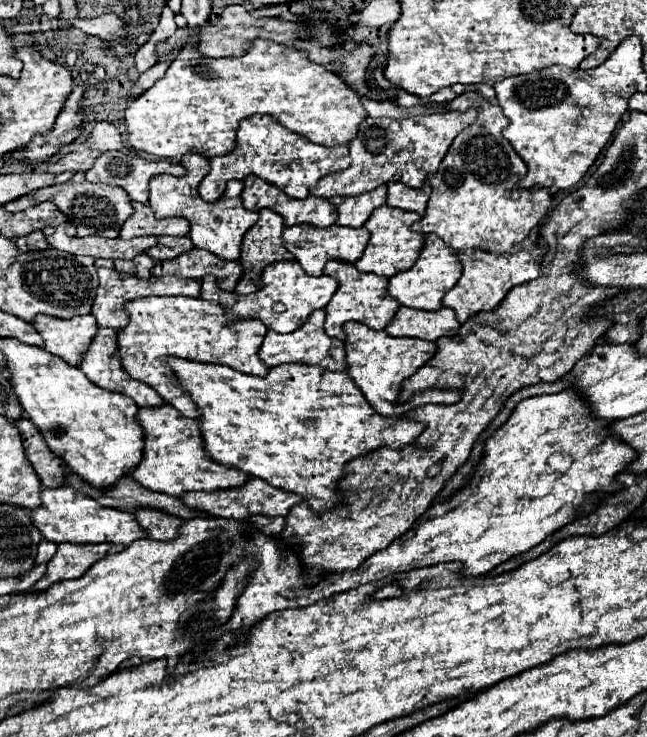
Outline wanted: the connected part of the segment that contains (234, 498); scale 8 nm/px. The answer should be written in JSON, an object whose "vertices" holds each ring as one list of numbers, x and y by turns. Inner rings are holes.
{"vertices":[[252,477,246,485,236,487,236,489,224,489,224,491,214,491,214,493,184,493,182,501,198,511,204,511,212,517,226,517,226,519,248,519,252,515,268,515,268,517,286,517,290,507,296,503,302,503,304,497,302,495,294,495,288,491,282,491,278,487,268,485,264,479]]}

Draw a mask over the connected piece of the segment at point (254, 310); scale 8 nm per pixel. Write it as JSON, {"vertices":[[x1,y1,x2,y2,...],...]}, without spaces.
{"vertices":[[280,261,280,263,266,267,262,273,262,281,264,281,264,287,258,289,256,293,238,295,238,293,222,291,216,285,214,275,206,275,202,279,202,299,224,305,228,309,226,317,230,317,230,319,252,317,252,319,260,319,268,329,272,329,276,333,292,333,306,323,306,319,310,317,312,311,324,309,338,289,338,281,334,277,328,277,328,275,312,277,306,271,302,271,302,267,296,261,288,261,288,263]]}

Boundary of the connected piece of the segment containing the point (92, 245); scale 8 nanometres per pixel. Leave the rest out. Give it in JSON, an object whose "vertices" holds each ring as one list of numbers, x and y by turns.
{"vertices":[[64,225,56,227,54,235,48,237,48,243,54,249,62,249,72,255,90,255,106,259,134,259,136,255,148,251,158,243,156,237,136,237,130,241,124,239,104,239,104,237,68,237]]}

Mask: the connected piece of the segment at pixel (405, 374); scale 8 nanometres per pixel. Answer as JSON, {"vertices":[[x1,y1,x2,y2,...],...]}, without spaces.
{"vertices":[[346,323,344,325,346,331,346,357,348,357,348,375,356,381,356,385,362,389,364,397,368,399,368,403,386,417,392,415,402,415,410,409,404,407,396,407,398,405,398,397,402,391,402,383,404,379,408,379,414,371,418,371,428,359,432,359,432,355,436,353,436,345,432,341,424,341,424,339,410,339,410,337,390,337,386,331,374,331,370,327,366,327,364,323]]}

